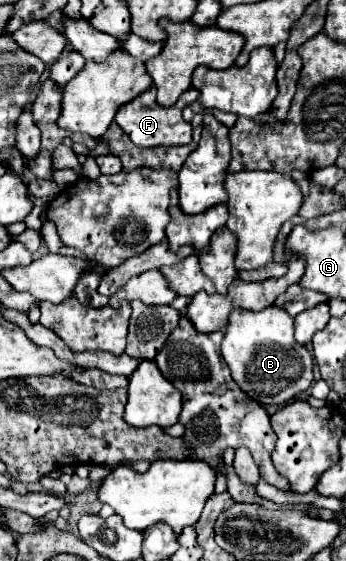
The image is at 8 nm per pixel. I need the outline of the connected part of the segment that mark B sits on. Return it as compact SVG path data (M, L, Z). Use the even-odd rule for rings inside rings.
M278 306L264 312L232 312L222 340L222 358L226 360L234 382L264 406L280 406L310 388L314 374L312 354L294 340L294 318Z

